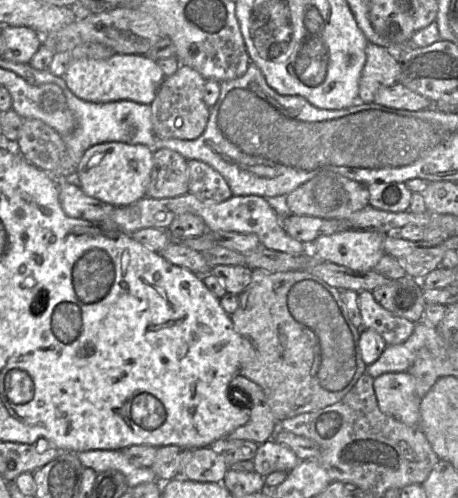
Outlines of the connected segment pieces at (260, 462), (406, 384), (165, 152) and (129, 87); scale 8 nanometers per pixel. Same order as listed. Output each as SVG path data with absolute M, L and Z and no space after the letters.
M273 439L259 444L253 458L255 471L263 477L277 471L290 472L299 462L300 460L288 447Z
M408 372L386 373L373 381L379 409L407 426L420 428L420 404L415 379Z
M168 148L153 152L153 168L146 195L151 198L175 198L189 193L188 160Z
M117 53L107 60L74 60L63 76L71 92L82 100L93 103L131 100L141 104L153 102L165 77L157 61L147 55Z

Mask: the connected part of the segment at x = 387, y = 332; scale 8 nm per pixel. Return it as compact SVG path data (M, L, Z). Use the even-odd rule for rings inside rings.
M370 291L358 293L358 307L362 317L362 329L376 331L387 345L405 342L413 333L416 323L393 315L384 309Z

